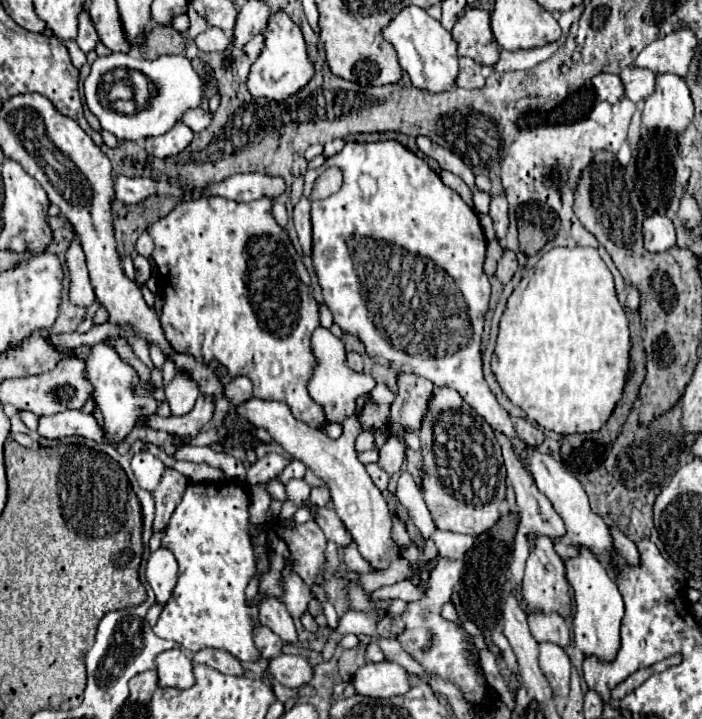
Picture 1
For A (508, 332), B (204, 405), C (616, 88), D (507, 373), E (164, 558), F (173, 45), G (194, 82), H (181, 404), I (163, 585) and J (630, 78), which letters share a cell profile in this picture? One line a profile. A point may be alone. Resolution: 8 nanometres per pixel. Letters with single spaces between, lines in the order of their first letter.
A D
B
C
E I
F
G
H
J

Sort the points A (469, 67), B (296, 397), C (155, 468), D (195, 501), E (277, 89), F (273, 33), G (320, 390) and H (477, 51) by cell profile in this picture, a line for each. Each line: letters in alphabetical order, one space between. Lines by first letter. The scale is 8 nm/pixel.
A
B
C
D
E F
G
H

